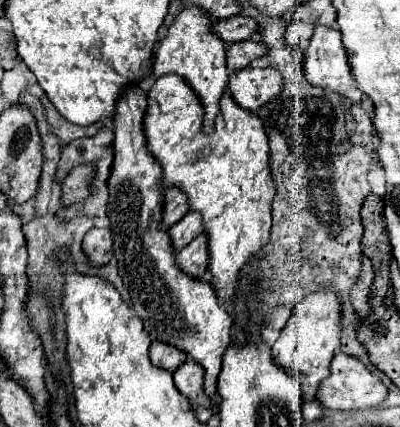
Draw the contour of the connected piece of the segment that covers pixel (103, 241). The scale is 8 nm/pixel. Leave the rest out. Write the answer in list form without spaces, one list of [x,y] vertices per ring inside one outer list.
[[[91,228],[83,238],[83,250],[93,264],[107,264],[113,258],[111,228]]]

